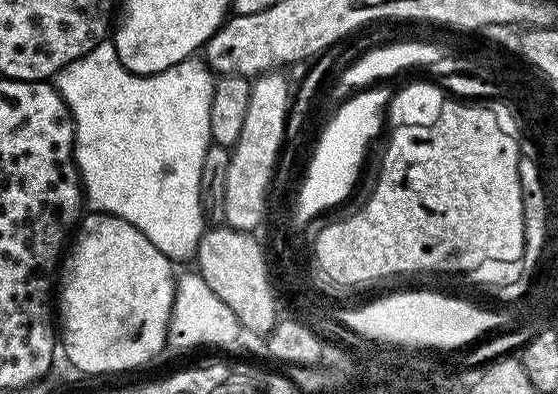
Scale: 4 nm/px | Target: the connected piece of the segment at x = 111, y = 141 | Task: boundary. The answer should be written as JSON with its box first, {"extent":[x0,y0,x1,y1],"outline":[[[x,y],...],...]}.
{"extent":[56,40,215,263],"outline":[[[110,40],[96,44],[96,48],[80,56],[80,60],[72,60],[72,64],[65,66],[56,76],[58,94],[66,101],[70,115],[74,118],[74,160],[78,163],[84,198],[89,209],[100,214],[115,214],[117,218],[131,222],[137,230],[144,232],[144,236],[148,236],[148,240],[152,240],[152,244],[156,244],[156,248],[160,248],[160,252],[164,252],[166,258],[175,263],[182,262],[185,258],[193,259],[197,255],[198,245],[204,233],[204,219],[200,204],[200,168],[204,164],[204,152],[212,145],[208,112],[212,108],[215,81],[215,75],[205,61],[194,56],[185,58],[180,64],[159,74],[133,74],[120,64],[114,43]]]}

